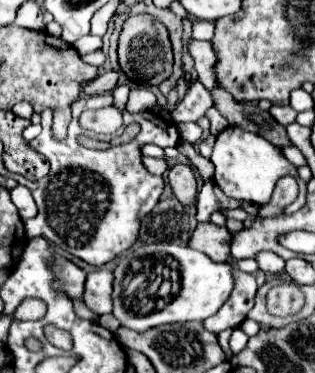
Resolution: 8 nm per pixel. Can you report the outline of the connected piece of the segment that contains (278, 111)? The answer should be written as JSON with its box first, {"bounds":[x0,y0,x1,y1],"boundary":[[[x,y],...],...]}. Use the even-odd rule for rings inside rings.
{"bounds":[270,106,296,126],"boundary":[[[272,106],[270,114],[282,126],[288,126],[288,124],[292,124],[296,120],[296,112],[290,106]]]}

